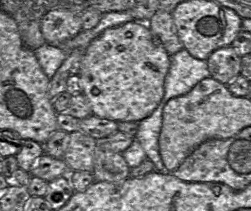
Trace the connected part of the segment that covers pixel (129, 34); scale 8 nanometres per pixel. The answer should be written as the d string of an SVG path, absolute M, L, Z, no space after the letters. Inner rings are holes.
M131 21L104 30L84 51L79 77L82 94L87 98L94 116L116 122L140 122L150 116L163 99L165 78L171 65L171 56L158 46L146 22Z

